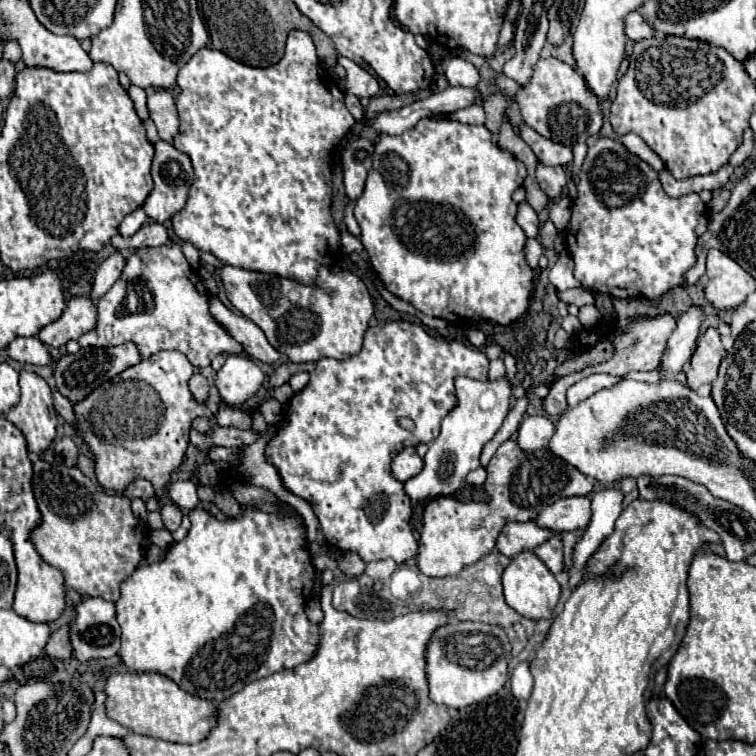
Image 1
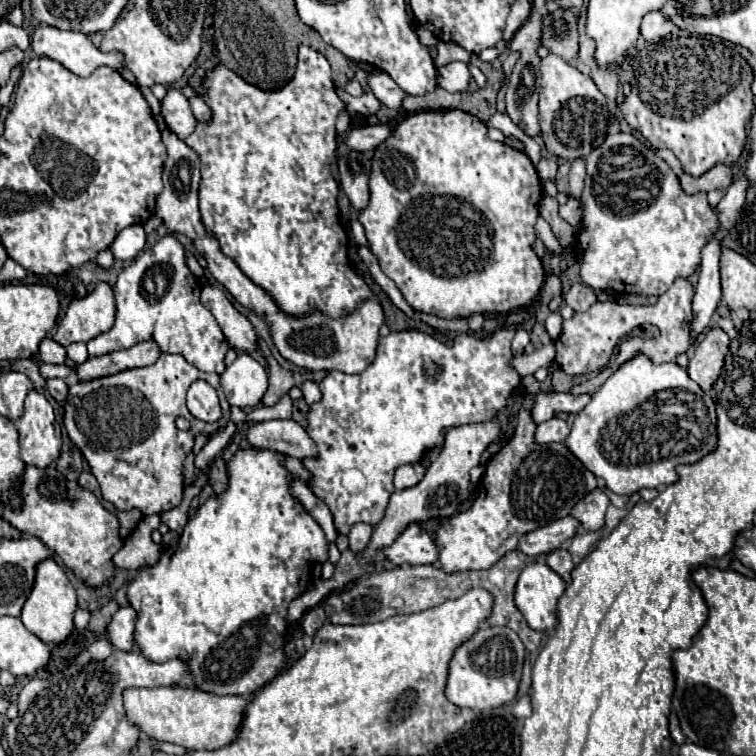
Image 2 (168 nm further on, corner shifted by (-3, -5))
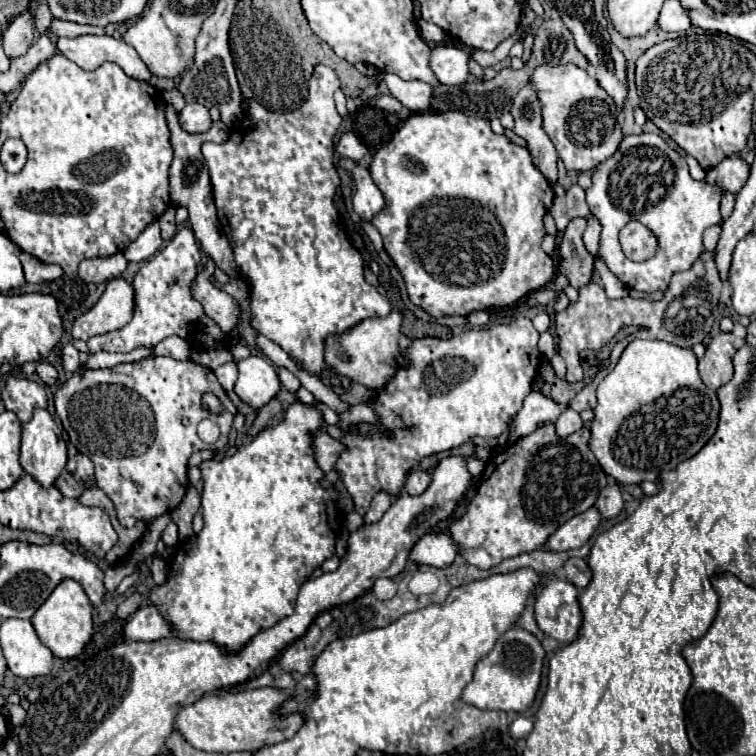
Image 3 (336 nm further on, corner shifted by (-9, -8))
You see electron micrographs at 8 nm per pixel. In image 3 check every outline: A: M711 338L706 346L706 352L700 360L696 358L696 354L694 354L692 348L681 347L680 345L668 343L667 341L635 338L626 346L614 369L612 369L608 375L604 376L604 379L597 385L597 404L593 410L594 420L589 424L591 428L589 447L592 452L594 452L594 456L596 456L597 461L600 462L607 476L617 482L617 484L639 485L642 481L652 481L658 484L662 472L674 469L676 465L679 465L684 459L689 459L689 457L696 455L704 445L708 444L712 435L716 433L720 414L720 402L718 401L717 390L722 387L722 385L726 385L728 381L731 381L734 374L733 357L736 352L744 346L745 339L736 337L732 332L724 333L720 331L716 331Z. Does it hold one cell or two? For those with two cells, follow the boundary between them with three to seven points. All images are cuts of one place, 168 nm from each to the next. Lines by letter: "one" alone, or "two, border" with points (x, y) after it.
A: two, border (699, 360), (696, 368), (701, 380), (716, 392)

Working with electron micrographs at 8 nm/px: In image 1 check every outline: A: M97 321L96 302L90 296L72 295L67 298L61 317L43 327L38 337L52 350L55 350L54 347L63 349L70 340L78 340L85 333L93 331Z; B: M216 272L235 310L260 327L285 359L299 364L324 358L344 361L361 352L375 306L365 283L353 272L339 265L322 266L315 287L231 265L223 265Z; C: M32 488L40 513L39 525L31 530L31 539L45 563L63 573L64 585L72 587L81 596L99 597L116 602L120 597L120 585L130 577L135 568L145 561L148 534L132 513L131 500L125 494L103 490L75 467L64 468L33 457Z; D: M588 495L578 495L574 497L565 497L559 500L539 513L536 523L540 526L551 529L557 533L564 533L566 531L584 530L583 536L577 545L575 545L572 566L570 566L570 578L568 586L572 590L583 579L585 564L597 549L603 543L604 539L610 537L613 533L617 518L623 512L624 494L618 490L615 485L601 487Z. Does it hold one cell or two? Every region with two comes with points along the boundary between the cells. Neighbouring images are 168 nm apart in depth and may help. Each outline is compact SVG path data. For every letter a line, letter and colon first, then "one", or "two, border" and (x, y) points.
A: one
B: one
C: one
D: two, border (590, 496), (590, 521), (583, 529)

